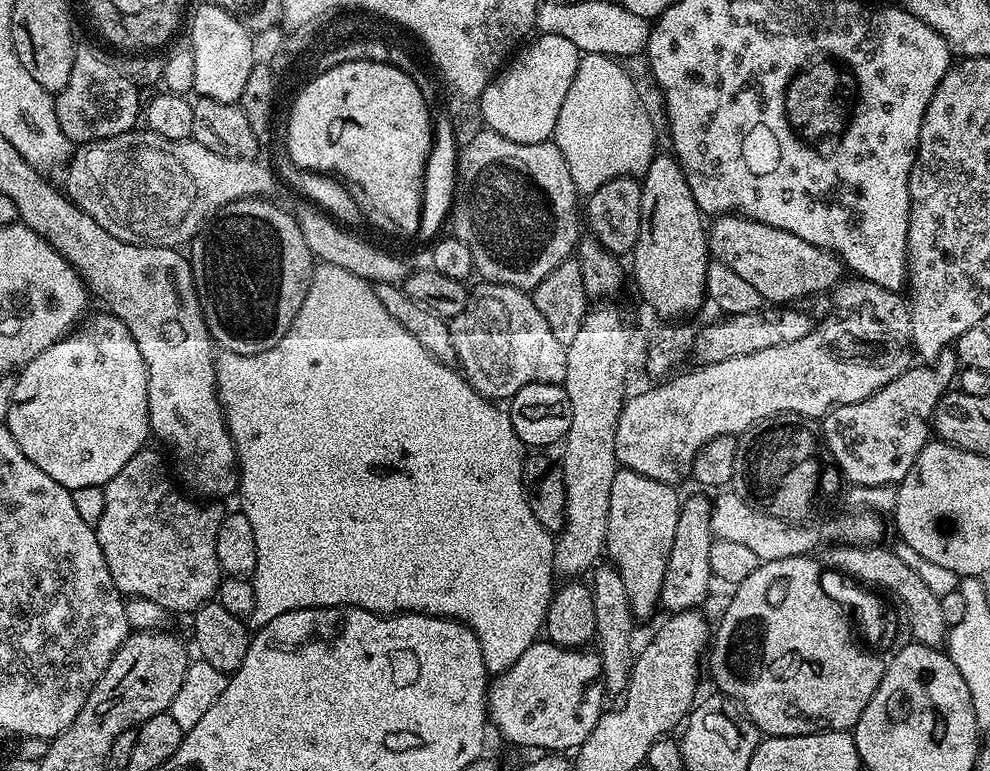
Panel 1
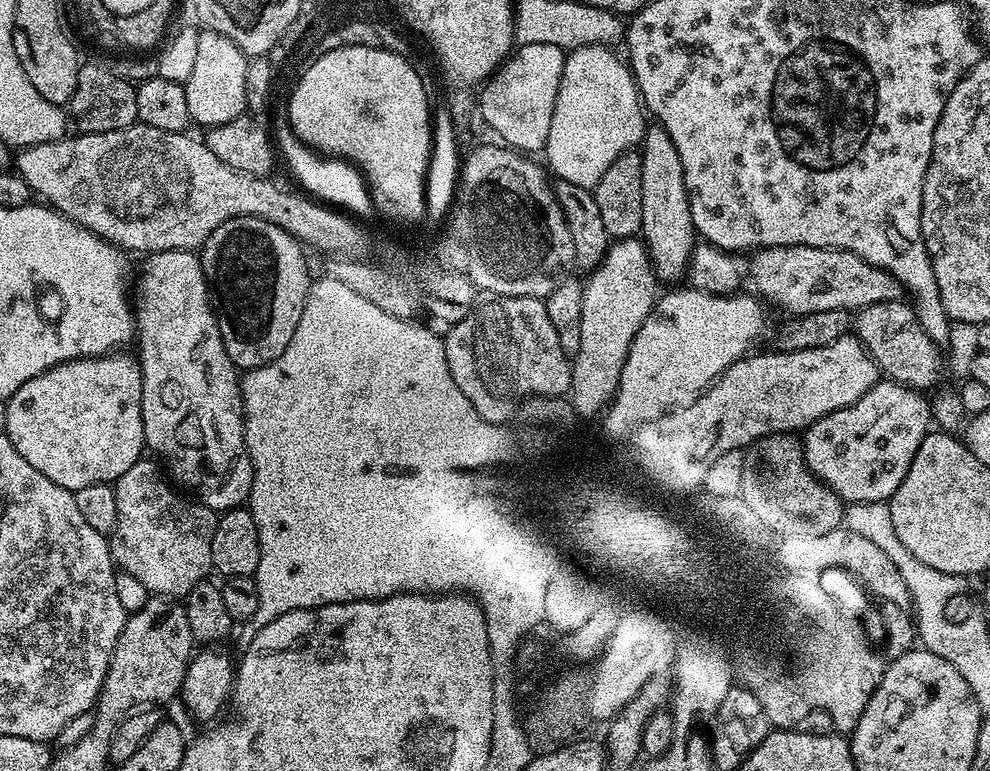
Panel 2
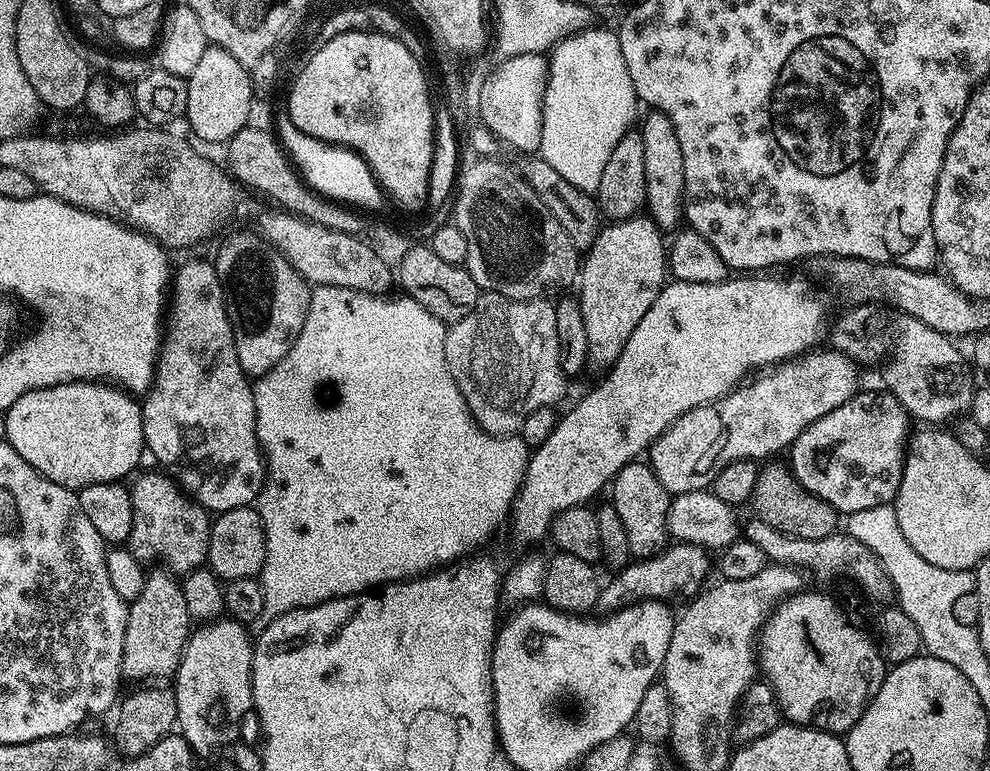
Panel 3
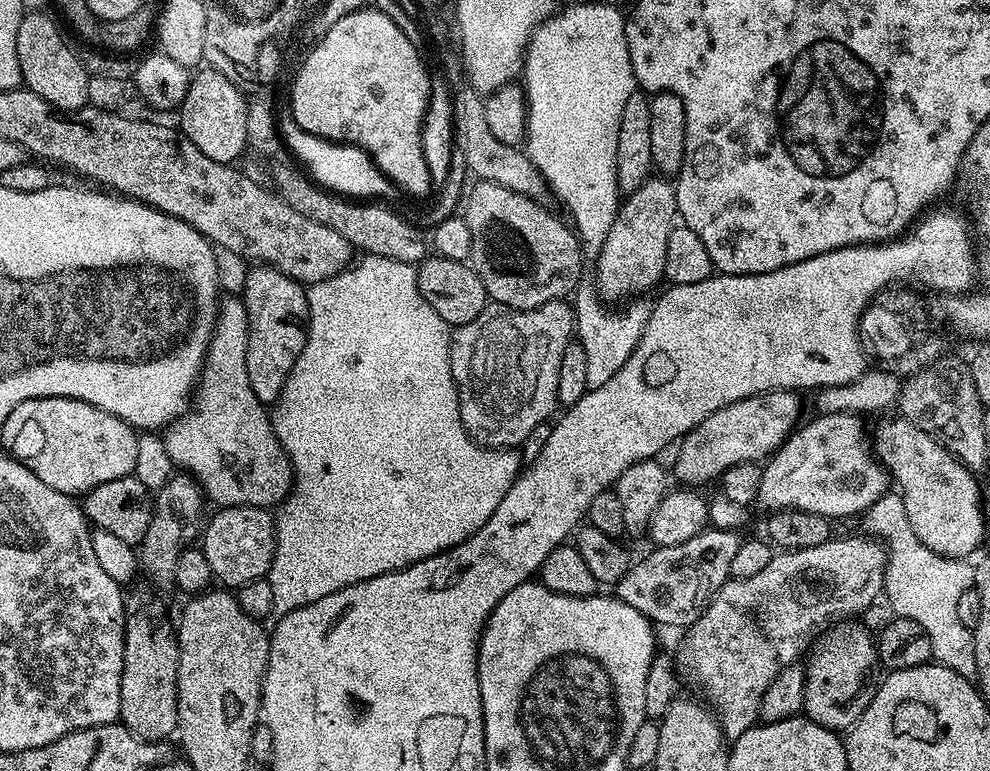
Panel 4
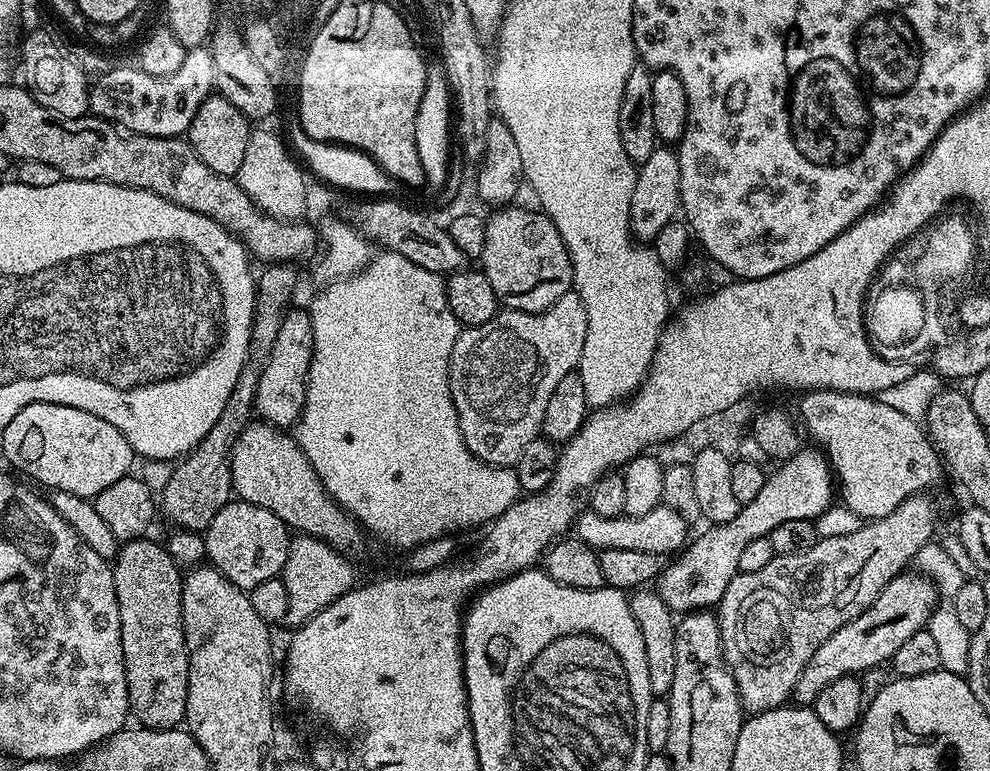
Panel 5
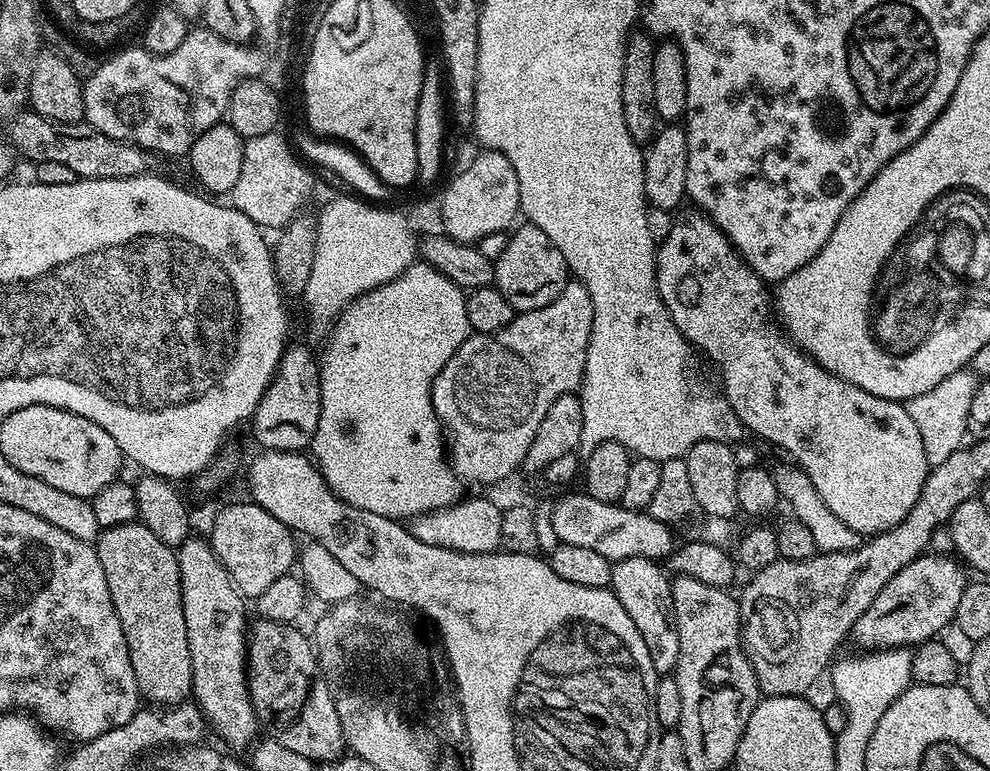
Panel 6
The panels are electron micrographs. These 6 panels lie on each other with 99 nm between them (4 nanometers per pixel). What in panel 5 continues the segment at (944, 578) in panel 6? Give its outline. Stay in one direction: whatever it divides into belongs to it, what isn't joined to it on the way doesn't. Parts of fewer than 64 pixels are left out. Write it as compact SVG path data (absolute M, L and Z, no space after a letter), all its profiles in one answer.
M908 570L894 577L866 611L858 614L858 618L846 622L846 626L834 630L834 634L830 634L830 638L818 646L818 658L812 660L806 670L802 670L791 694L791 703L796 706L815 705L818 694L822 694L830 682L843 676L861 674L867 668L876 668L879 664L887 665L894 650L898 650L902 642L907 642L913 634L929 627L932 613L937 607L936 585L926 576Z

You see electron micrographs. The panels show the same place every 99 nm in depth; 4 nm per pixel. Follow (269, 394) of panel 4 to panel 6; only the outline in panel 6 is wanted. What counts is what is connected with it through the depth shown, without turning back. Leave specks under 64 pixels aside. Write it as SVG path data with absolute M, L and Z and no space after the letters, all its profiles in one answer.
M289 343L280 355L276 373L272 375L266 394L256 407L250 421L252 432L261 449L270 452L304 452L318 430L320 417L320 365L317 357L304 344Z

